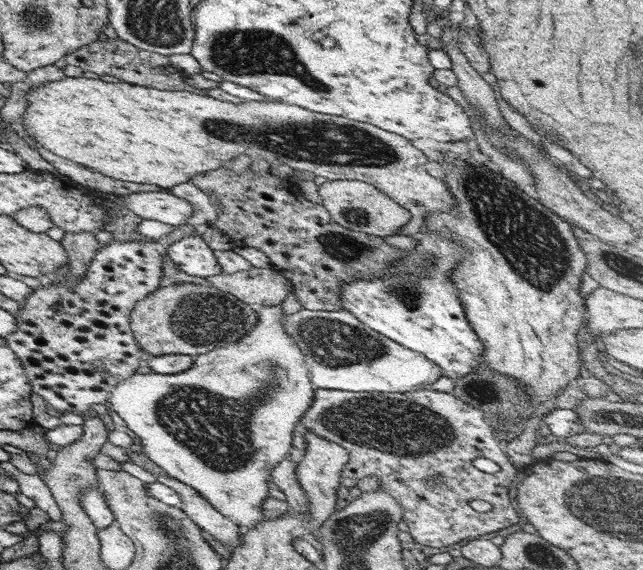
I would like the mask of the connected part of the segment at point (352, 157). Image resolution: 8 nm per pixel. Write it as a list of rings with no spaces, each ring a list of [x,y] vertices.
[[[69,76],[41,87],[32,86],[25,93],[25,100],[27,107],[21,118],[28,134],[25,137],[27,140],[35,139],[43,150],[55,156],[123,182],[150,184],[165,190],[187,182],[197,174],[223,168],[244,154],[252,162],[264,160],[272,169],[277,164],[285,164],[293,171],[311,172],[327,181],[361,181],[370,184],[409,211],[410,220],[401,230],[404,235],[418,234],[423,228],[426,214],[456,207],[456,201],[450,195],[445,181],[427,174],[427,155],[413,147],[413,143],[406,138],[365,122],[319,114],[274,101],[230,104],[186,91],[156,90],[122,81],[107,84],[99,79]]]

